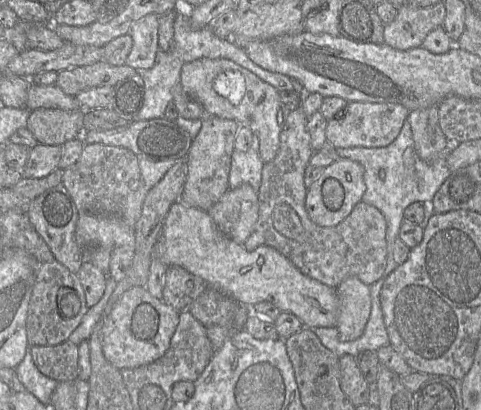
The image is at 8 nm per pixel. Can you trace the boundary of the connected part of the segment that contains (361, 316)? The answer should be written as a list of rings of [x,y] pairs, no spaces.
[[[351,276],[342,281],[336,290],[339,301],[336,328],[339,339],[343,342],[356,340],[363,334],[370,317],[370,287],[356,276]]]

